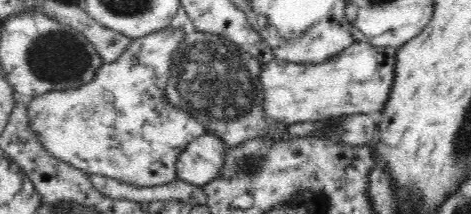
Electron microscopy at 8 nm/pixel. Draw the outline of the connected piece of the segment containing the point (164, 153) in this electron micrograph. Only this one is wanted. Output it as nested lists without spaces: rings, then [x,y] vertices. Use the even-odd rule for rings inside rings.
[[[169,25],[159,32],[132,39],[121,56],[110,63],[103,63],[94,74],[94,79],[83,86],[67,90],[51,91],[33,98],[27,104],[29,127],[37,135],[37,141],[45,151],[60,161],[92,174],[105,175],[121,182],[137,186],[159,186],[178,178],[177,157],[193,139],[206,133],[205,125],[193,115],[169,100],[165,101],[165,86],[171,78],[173,52],[185,40],[185,30]],[[105,92],[113,96],[112,102],[103,99]]]

